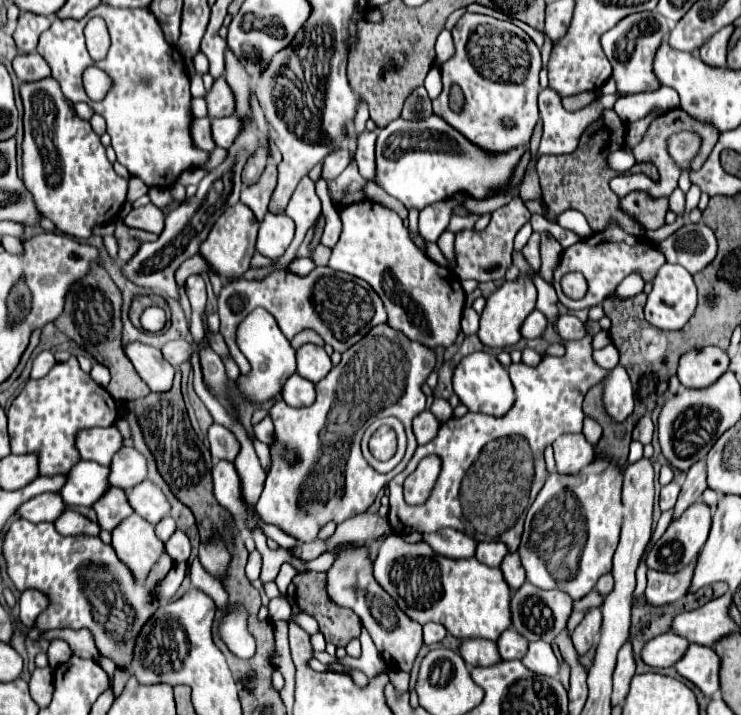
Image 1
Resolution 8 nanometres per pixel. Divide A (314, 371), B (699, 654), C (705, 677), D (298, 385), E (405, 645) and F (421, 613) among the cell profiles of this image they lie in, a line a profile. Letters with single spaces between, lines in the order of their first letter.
A
B C
D
E
F

